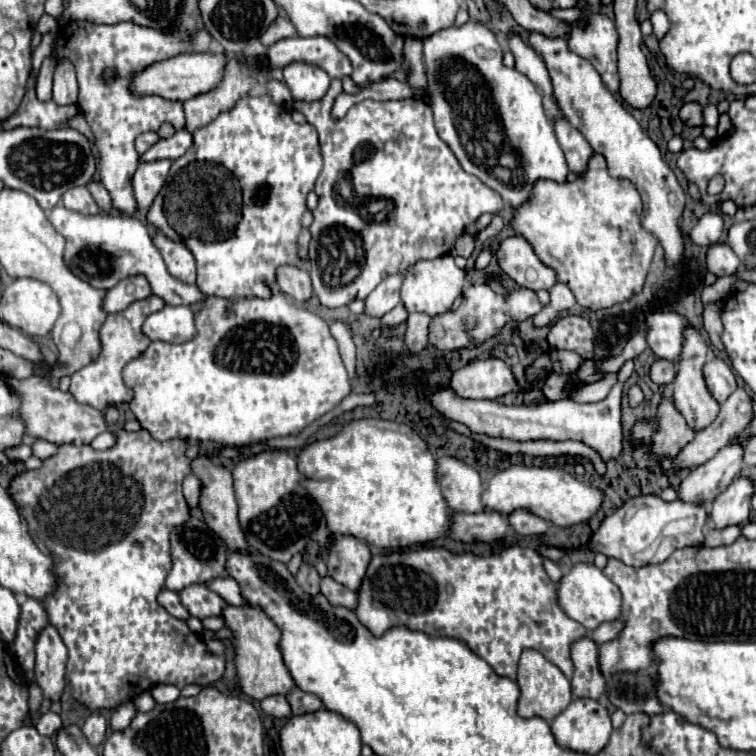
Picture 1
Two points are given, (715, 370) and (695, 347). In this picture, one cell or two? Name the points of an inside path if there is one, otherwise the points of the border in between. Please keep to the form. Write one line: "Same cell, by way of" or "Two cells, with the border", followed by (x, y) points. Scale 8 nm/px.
Two cells, with the border (712, 355), (708, 359), (707, 365), (703, 368), (703, 374), (711, 396), (720, 405)

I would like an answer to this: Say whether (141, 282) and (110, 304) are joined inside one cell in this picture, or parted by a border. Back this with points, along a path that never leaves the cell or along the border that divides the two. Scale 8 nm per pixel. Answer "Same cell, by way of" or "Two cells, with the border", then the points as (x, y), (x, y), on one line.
Same cell, by way of (123, 284)

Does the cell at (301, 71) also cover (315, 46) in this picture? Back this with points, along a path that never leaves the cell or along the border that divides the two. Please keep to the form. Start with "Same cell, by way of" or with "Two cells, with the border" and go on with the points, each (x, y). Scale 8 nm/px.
Two cells, with the border (280, 71), (287, 64), (291, 64), (292, 61), (307, 61), (309, 64), (314, 64), (325, 70), (332, 79)

